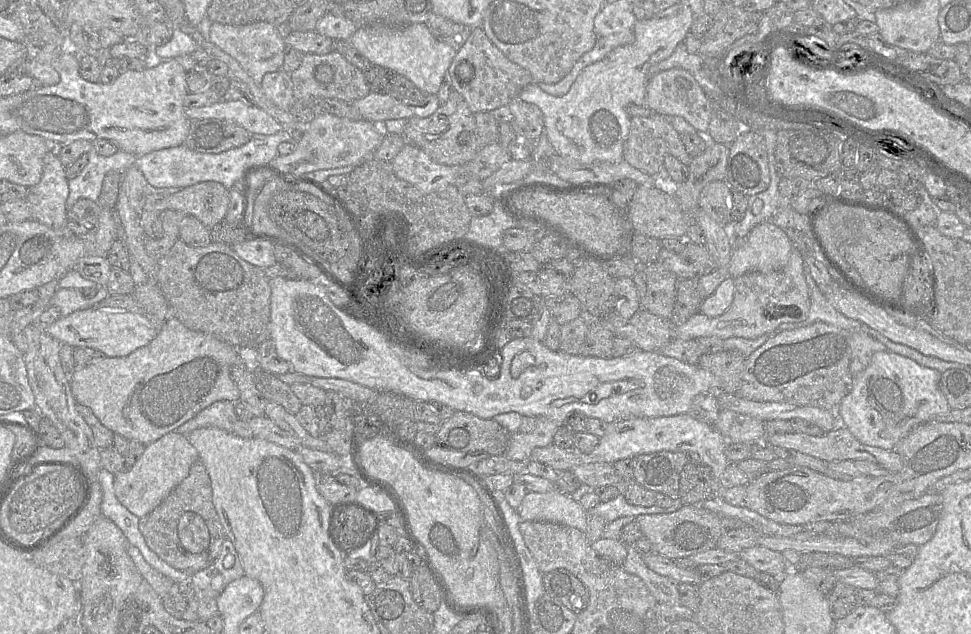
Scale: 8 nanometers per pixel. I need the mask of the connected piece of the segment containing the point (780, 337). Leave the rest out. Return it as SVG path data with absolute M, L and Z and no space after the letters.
M824 322L785 330L768 339L744 361L744 370L737 394L758 402L785 402L835 411L852 388L854 376L850 373L852 332Z

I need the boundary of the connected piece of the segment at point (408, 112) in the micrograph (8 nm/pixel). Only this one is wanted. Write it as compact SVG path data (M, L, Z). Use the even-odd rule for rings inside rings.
M370 92L351 104L361 115L361 119L375 124L392 119L410 119L414 116L413 111L397 98L376 92Z

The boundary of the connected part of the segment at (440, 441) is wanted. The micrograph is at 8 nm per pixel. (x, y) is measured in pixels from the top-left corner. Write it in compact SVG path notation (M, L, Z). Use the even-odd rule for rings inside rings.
M455 411L440 424L435 445L457 452L484 452L503 455L510 434L495 419L482 419L471 413Z

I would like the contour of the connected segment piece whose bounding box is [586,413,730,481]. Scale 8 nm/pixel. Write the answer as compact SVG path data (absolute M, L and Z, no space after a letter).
M688 413L673 416L618 419L608 423L607 429L595 449L586 457L588 460L613 464L625 458L658 451L696 452L702 463L712 470L719 481L730 463L725 455L728 441L712 424L697 420Z

